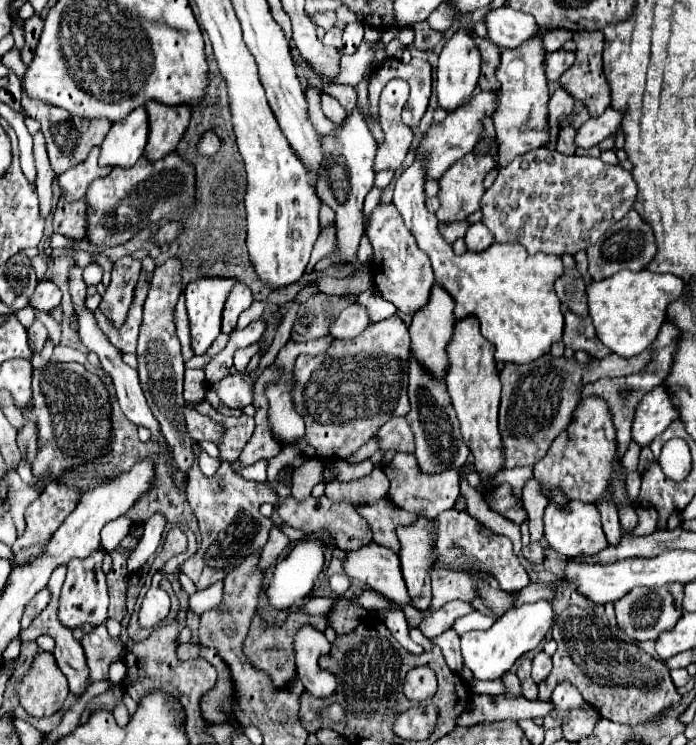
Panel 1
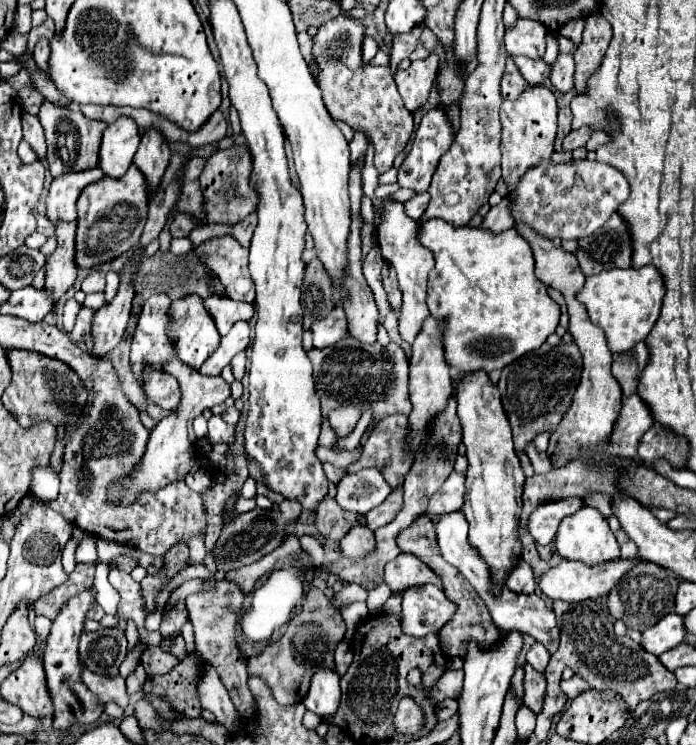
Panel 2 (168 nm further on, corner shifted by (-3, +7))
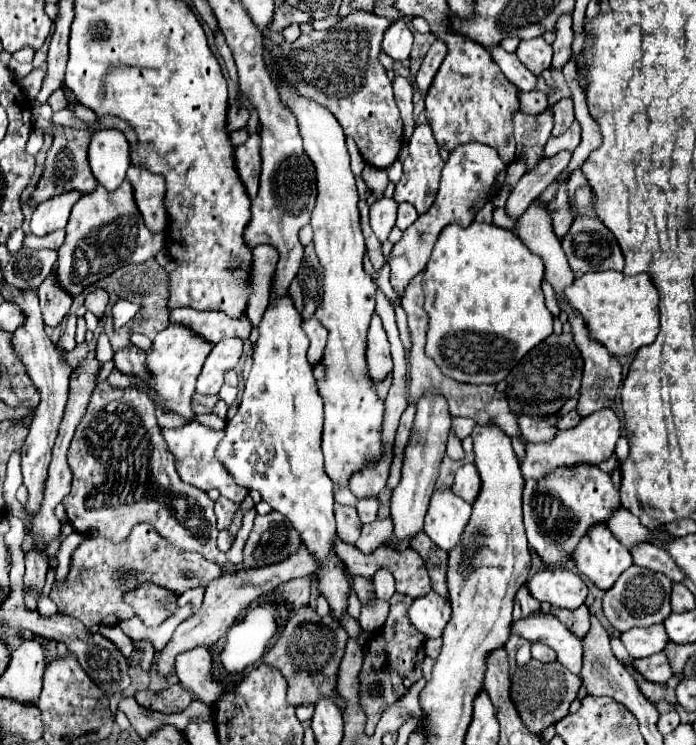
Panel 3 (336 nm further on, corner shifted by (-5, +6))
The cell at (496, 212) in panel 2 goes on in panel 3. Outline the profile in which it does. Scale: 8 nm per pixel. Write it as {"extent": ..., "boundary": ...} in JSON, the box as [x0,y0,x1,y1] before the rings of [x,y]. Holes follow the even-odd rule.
{"extent":[507,151,571,217],"boundary":[[[561,151],[551,159],[543,159],[537,167],[525,173],[515,185],[515,189],[511,191],[511,197],[507,201],[507,211],[513,217],[521,217],[523,211],[527,211],[527,207],[531,205],[531,201],[537,199],[557,179],[557,175],[569,165],[569,159],[571,155],[567,151]]]}

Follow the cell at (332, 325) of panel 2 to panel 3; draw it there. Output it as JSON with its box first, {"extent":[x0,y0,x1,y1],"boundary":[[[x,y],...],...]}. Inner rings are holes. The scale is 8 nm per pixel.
{"extent":[303,317,327,365],"boundary":[[[311,317],[311,319],[303,321],[303,331],[311,339],[311,345],[309,345],[309,351],[307,351],[307,361],[311,365],[315,365],[315,363],[319,363],[321,353],[323,353],[325,343],[327,343],[327,329],[315,317]]]}

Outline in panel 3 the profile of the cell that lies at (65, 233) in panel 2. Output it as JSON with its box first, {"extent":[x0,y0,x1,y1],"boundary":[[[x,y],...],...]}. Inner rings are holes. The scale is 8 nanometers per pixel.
{"extent":[37,275,73,327],"boundary":[[[51,275],[49,279],[45,279],[41,283],[41,287],[37,289],[37,293],[39,293],[39,301],[41,301],[41,311],[43,311],[45,325],[49,325],[49,327],[61,325],[61,321],[69,313],[73,297],[69,293],[65,293],[55,283],[55,275]]]}

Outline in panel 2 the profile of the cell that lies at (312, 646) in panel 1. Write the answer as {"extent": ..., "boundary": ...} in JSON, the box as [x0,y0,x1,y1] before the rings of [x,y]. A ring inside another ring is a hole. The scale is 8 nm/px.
{"extent":[303,668,341,720],"boundary":[[[317,668],[317,674],[313,674],[311,678],[311,688],[303,698],[305,708],[315,712],[321,720],[327,720],[337,712],[339,700],[341,700],[341,688],[337,670]]]}

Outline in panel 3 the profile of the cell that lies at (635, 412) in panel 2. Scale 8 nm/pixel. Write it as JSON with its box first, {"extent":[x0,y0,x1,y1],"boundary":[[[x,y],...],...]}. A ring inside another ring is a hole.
{"extent":[521,409,623,479],"boundary":[[[603,409],[597,411],[595,415],[589,415],[579,423],[579,427],[567,429],[567,431],[557,431],[557,435],[551,441],[545,443],[525,443],[525,457],[521,459],[521,471],[525,479],[539,479],[547,471],[555,467],[565,467],[565,465],[575,465],[581,461],[599,465],[601,461],[609,459],[615,451],[615,443],[623,433],[621,419],[611,411]]]}

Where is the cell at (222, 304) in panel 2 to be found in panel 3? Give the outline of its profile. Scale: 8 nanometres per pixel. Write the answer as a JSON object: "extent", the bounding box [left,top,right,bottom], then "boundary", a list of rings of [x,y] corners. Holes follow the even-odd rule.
{"extent":[169,307,251,345],"boundary":[[[189,307],[173,309],[169,313],[169,323],[185,325],[213,345],[225,337],[237,337],[245,341],[251,333],[251,323],[247,317],[231,319],[221,311],[195,311]]]}

